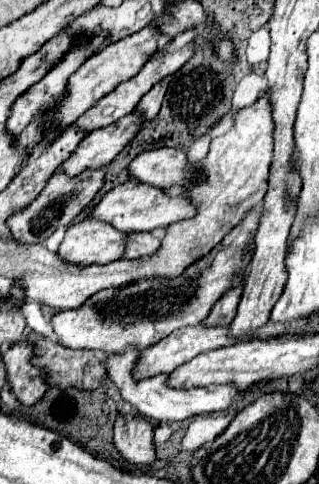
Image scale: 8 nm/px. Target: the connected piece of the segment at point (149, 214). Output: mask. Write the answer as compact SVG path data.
M126 181L114 189L110 189L98 205L92 207L90 217L98 219L98 221L106 221L108 225L114 225L114 229L130 233L130 231L152 231L156 227L166 227L174 221L182 221L192 217L194 205L184 197L168 197L162 193L162 189L152 187L152 185L144 185L138 181Z

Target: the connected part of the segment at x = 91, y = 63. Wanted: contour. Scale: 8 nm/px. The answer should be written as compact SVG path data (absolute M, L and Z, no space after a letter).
M152 21L150 25L146 25L144 29L140 29L138 33L132 33L130 37L124 37L122 41L116 41L114 45L106 45L104 49L100 49L98 53L94 53L70 79L68 79L68 95L64 97L64 101L58 105L56 109L56 119L62 125L70 125L74 123L76 117L80 117L86 109L90 109L98 97L104 97L106 93L110 93L116 85L120 85L122 81L134 77L146 61L152 59L152 55L158 51L158 37L162 33L156 27L156 21Z

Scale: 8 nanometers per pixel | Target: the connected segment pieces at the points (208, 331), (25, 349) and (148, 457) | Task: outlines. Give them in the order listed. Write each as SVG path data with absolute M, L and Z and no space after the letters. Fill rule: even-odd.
M186 327L186 329L176 329L174 333L170 333L170 337L158 341L156 345L152 345L150 349L144 349L138 357L138 365L134 367L134 377L154 377L154 375L168 375L172 373L176 367L180 367L182 363L190 361L192 357L196 357L198 353L204 351L212 351L224 345L232 345L234 341L228 337L228 329L226 327Z
M26 341L16 343L4 353L4 365L8 371L8 385L22 405L34 405L44 395L44 375L38 367L30 365L32 347Z
M116 419L114 445L132 465L148 465L154 461L152 425L144 419L132 419L130 423Z

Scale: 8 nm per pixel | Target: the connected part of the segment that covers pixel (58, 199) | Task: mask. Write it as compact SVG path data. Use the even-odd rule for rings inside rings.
M104 167L94 171L84 171L78 177L66 177L64 173L54 173L46 183L46 187L42 189L42 193L30 205L26 205L26 209L14 213L14 217L6 221L6 225L10 227L10 235L22 245L44 243L56 231L56 227L70 225L70 221L94 199L94 195L102 187L104 173L106 173ZM30 223L32 223L32 233L30 233Z

